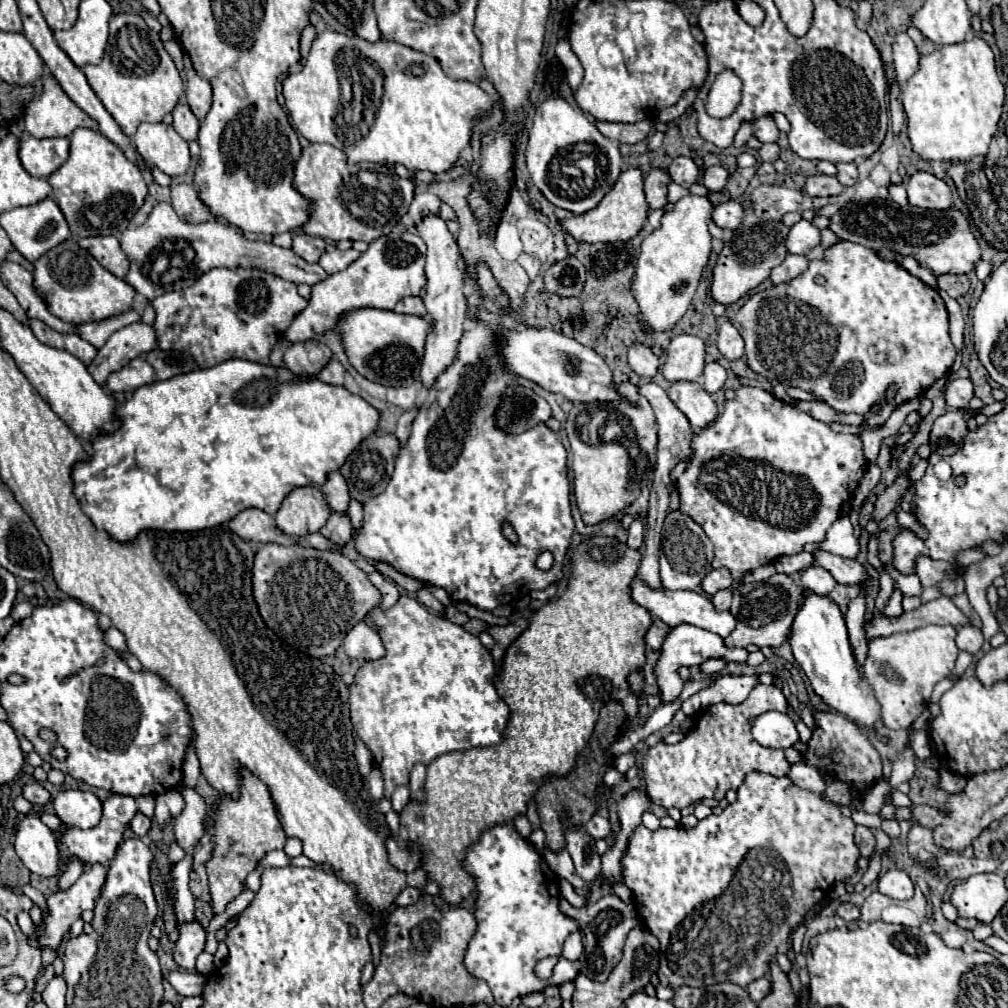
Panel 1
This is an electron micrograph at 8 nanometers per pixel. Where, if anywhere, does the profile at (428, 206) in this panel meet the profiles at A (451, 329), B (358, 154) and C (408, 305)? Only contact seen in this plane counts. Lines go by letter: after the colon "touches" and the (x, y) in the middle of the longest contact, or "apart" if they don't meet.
A: touches (426, 215)
B: apart
C: apart

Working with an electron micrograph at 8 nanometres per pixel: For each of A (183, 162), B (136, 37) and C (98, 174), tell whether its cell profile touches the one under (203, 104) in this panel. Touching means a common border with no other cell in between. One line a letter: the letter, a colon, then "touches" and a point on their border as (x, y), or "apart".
A: apart
B: touches (184, 84)
C: apart

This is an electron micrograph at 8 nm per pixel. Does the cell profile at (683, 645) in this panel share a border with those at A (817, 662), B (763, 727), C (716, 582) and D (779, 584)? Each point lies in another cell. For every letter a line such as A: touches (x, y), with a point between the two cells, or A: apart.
A: apart
B: apart
C: apart
D: touches (730, 648)

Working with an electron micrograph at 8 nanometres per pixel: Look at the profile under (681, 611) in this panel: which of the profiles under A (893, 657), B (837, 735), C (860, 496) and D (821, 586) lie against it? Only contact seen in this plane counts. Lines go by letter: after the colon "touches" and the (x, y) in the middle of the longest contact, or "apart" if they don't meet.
A: apart
B: apart
C: apart
D: apart

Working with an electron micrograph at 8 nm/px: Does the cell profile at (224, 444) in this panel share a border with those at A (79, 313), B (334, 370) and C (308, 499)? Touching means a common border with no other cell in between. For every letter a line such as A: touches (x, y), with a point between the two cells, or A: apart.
A: apart
B: touches (328, 383)
C: touches (292, 490)

